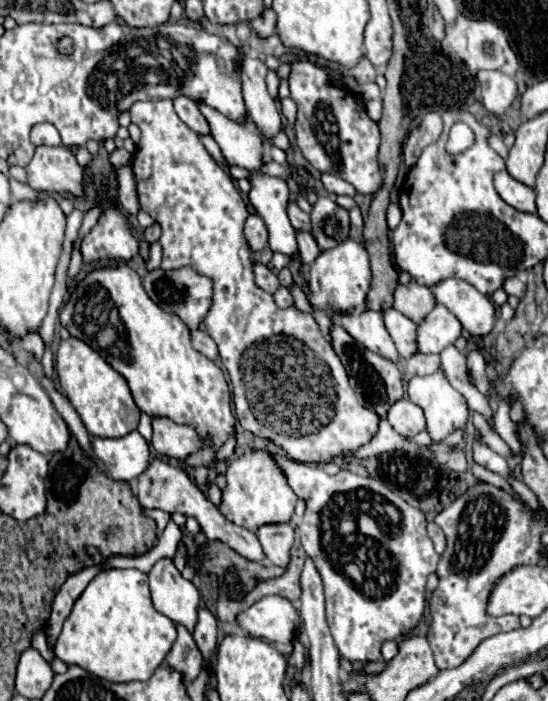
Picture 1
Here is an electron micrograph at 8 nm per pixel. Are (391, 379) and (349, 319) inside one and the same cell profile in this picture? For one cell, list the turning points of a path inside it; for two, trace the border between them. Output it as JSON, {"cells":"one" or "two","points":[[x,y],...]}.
{"cells":"two","points":[[336,319],[359,345],[366,347],[372,352],[376,352],[376,354],[388,360],[392,360],[392,362],[400,364]]}

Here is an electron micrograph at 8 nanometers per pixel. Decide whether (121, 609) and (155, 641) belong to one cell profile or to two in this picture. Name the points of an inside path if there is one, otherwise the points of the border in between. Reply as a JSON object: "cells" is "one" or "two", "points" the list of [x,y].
{"cells":"one","points":[[129,639],[152,642]]}

